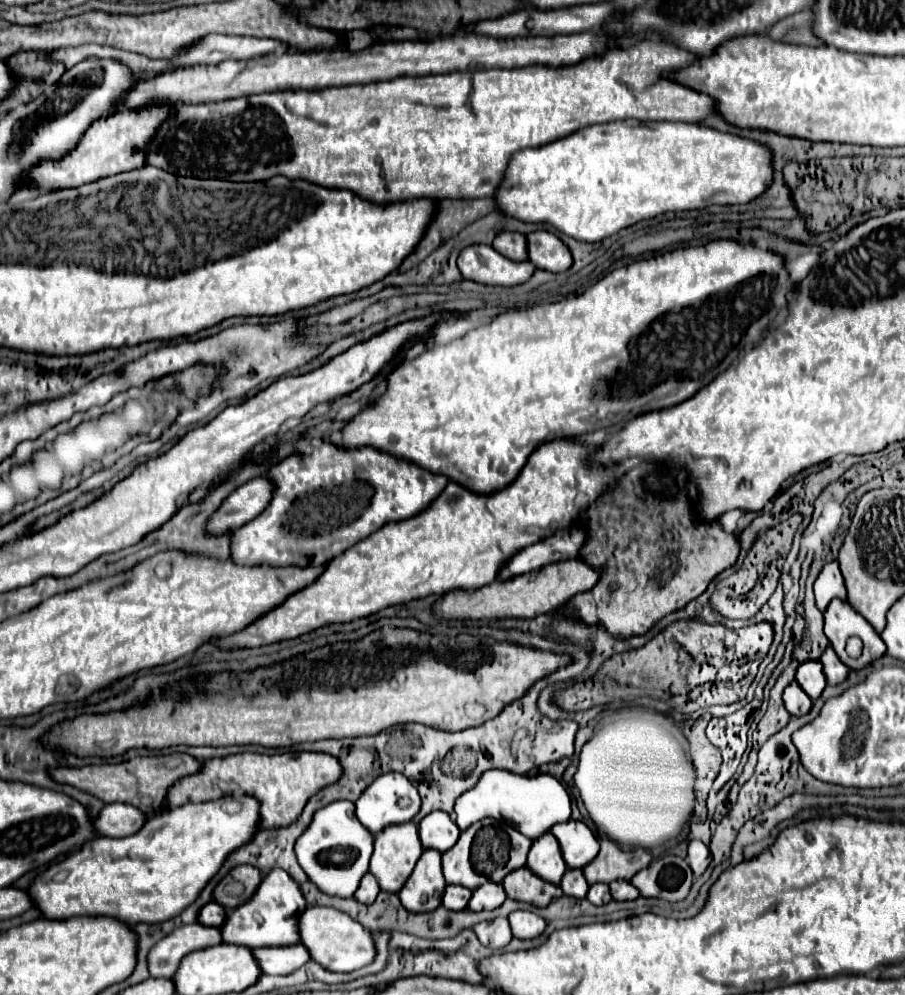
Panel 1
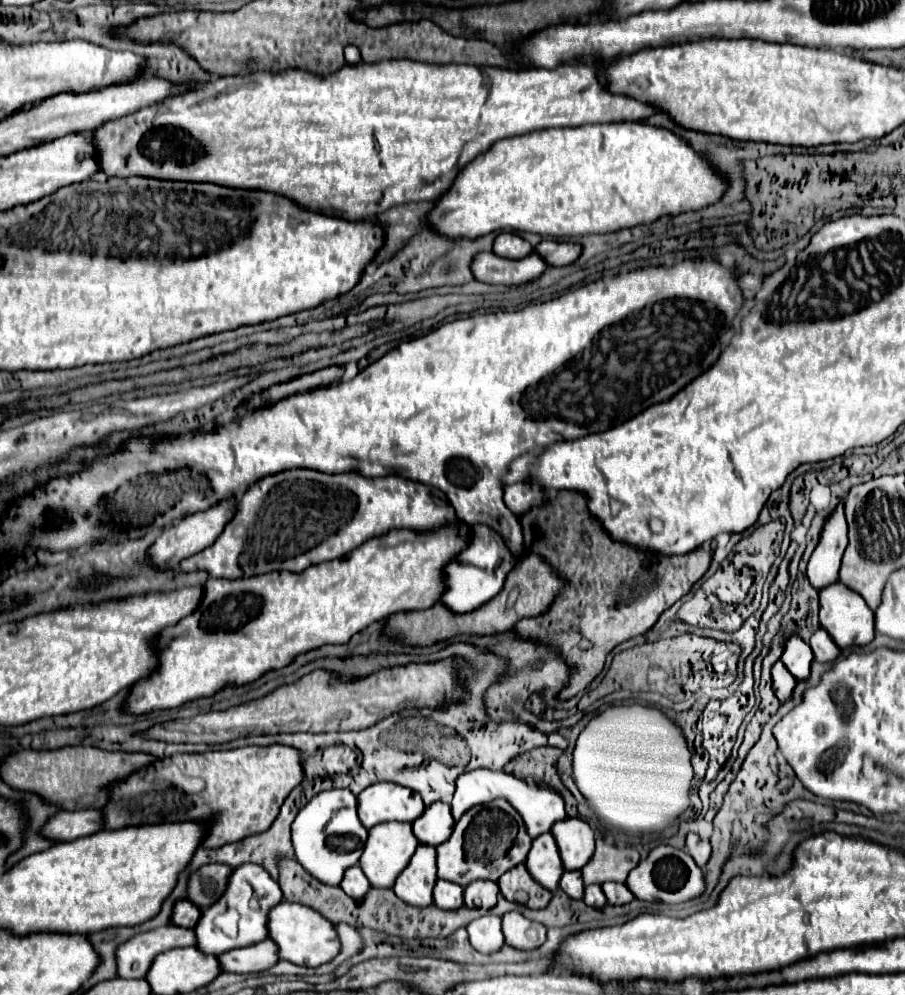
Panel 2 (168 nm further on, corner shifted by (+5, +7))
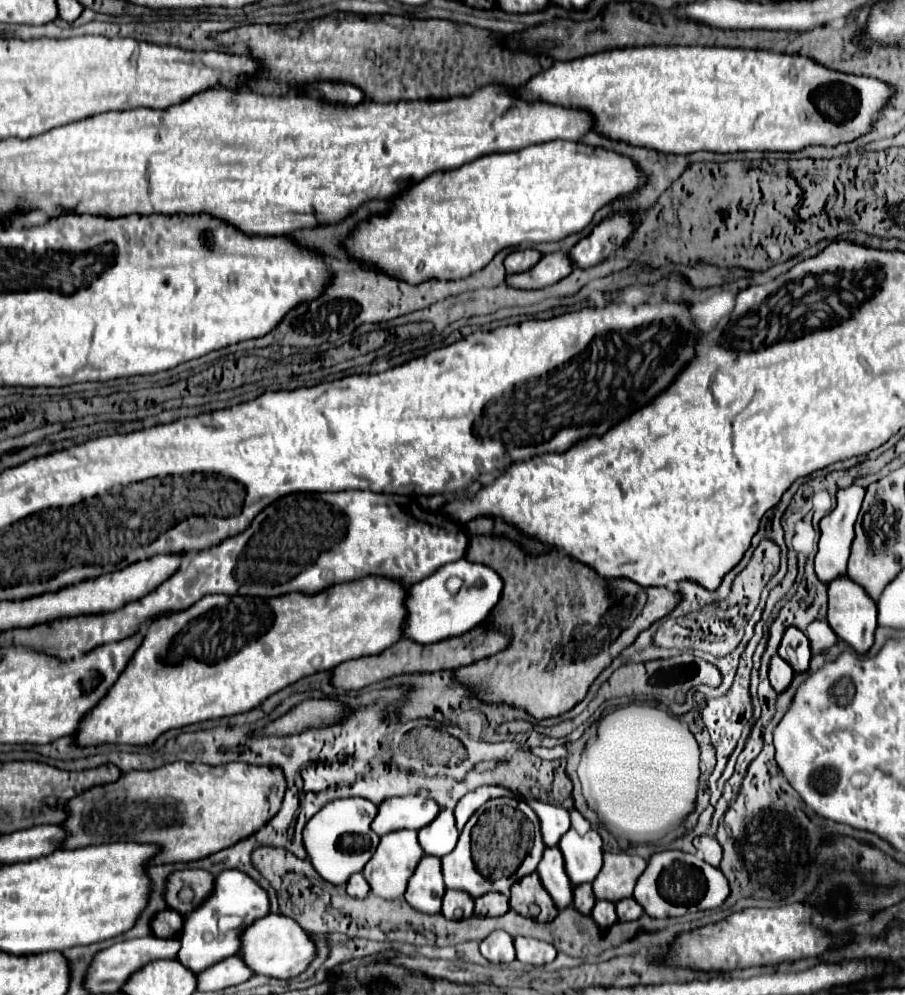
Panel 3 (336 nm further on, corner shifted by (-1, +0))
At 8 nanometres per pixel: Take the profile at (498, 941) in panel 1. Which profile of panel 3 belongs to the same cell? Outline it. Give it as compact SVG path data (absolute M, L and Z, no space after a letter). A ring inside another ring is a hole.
M492 931L484 941L480 941L480 953L492 963L510 963L516 959L512 937L504 931Z

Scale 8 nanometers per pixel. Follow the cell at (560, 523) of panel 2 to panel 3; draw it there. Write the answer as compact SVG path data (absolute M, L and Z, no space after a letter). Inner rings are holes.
M474 535L470 539L466 559L490 565L504 581L500 603L494 607L488 625L514 627L506 627L506 631L512 633L512 643L508 649L458 669L456 679L466 685L474 685L484 701L504 701L508 705L522 707L534 719L560 717L568 713L586 697L594 679L612 663L612 659L630 647L644 629L666 617L682 601L682 593L674 591L674 587L642 587L630 579L610 579L614 587L608 587L608 581L602 579L590 565L564 555L556 547L550 547L548 553L530 555L520 551L516 541L502 535Z

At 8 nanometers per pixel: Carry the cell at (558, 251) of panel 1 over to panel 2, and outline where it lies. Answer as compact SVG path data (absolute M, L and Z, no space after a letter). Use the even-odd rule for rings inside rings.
M544 240L534 248L550 266L568 266L578 260L582 254L580 244L570 244L570 242L552 242Z

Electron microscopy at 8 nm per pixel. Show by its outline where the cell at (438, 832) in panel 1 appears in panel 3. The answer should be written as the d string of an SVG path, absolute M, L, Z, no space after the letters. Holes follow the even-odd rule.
M442 809L430 825L418 831L418 841L426 855L434 855L434 857L448 855L458 843L454 813L450 809Z

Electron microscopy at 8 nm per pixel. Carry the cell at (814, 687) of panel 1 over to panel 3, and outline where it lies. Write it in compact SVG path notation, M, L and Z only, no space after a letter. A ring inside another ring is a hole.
M788 627L786 633L784 633L784 637L782 637L778 655L786 663L790 663L790 667L794 667L796 673L808 671L812 651L810 651L810 643L808 643L806 635L802 631L798 631L796 627Z

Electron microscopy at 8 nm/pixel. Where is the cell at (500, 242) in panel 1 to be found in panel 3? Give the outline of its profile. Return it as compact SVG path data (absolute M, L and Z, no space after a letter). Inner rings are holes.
M524 249L524 251L512 251L506 259L504 259L504 267L508 273L522 273L528 271L530 267L534 267L540 261L540 253L536 249Z

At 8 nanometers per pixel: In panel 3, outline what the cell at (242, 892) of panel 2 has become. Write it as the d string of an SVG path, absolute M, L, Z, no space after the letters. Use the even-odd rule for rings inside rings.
M222 871L216 877L214 885L214 893L192 915L186 917L180 933L182 949L178 951L178 961L194 973L200 973L206 967L212 967L214 963L236 955L242 931L250 927L250 923L270 913L268 891L262 889L244 871Z

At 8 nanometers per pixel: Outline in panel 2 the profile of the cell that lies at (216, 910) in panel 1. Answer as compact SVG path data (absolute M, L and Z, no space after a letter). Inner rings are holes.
M178 900L172 908L172 918L170 922L174 926L182 926L182 928L194 928L196 920L200 918L200 910L194 908L194 904L188 904L186 900Z

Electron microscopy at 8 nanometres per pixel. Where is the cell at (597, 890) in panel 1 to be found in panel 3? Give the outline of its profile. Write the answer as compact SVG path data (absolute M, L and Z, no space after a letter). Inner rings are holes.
M596 901L594 909L592 909L592 919L600 925L600 927L610 927L612 923L616 923L616 911L614 911L614 903L610 901Z

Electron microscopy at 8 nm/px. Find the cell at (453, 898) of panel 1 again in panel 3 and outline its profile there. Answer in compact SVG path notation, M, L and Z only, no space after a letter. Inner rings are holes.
M446 889L446 895L442 899L442 915L446 919L464 919L470 917L474 909L474 899L466 891L456 891L456 889Z

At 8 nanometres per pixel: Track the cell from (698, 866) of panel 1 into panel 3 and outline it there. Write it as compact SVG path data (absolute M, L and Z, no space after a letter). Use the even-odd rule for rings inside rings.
M704 839L698 843L698 849L702 851L702 859L706 863L710 863L712 867L718 867L720 859L722 859L722 847L714 841L714 839Z

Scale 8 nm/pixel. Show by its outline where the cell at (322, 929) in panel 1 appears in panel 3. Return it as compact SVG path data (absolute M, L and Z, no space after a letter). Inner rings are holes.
M268 913L266 917L258 919L254 925L246 927L242 933L242 949L240 949L246 965L256 973L256 975L270 975L278 979L292 979L298 977L308 969L308 965L316 959L316 943L314 939L302 931L294 919L288 919L286 915L280 913Z

